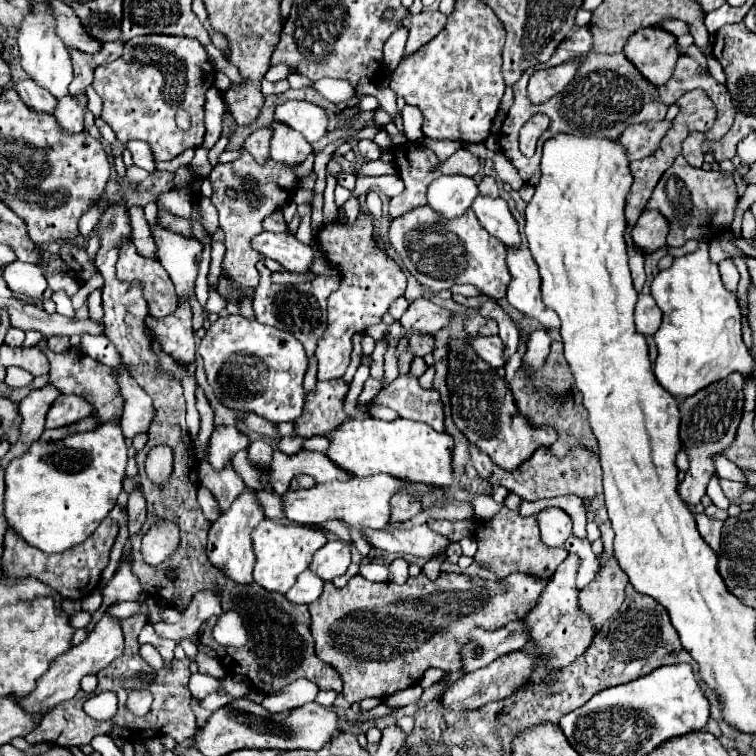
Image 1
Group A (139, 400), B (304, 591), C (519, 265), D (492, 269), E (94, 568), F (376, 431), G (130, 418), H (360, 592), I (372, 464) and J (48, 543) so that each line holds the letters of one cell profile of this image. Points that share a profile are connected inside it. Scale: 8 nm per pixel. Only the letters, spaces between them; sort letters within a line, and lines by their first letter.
A G
B
C
D
E
F I
H
J

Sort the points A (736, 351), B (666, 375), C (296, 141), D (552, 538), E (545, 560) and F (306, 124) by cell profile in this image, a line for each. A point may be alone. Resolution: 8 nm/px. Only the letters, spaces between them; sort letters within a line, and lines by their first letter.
A B
C
D
E
F

